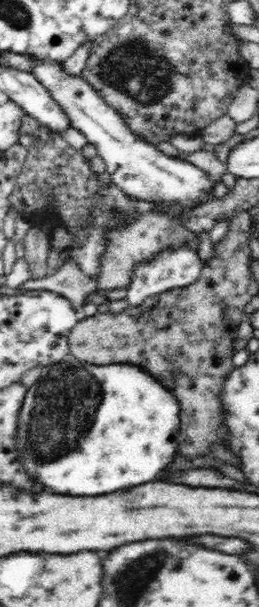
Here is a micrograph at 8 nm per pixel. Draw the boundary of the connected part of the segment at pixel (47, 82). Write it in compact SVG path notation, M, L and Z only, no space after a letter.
M30 59L30 73L48 90L57 106L64 110L71 128L79 131L87 143L97 150L97 157L105 163L106 173L113 185L133 198L180 202L181 206L192 208L205 205L205 194L213 193L216 187L209 173L185 159L165 154L130 130L125 119L101 97L101 93L95 91L81 75L65 73L62 62Z

